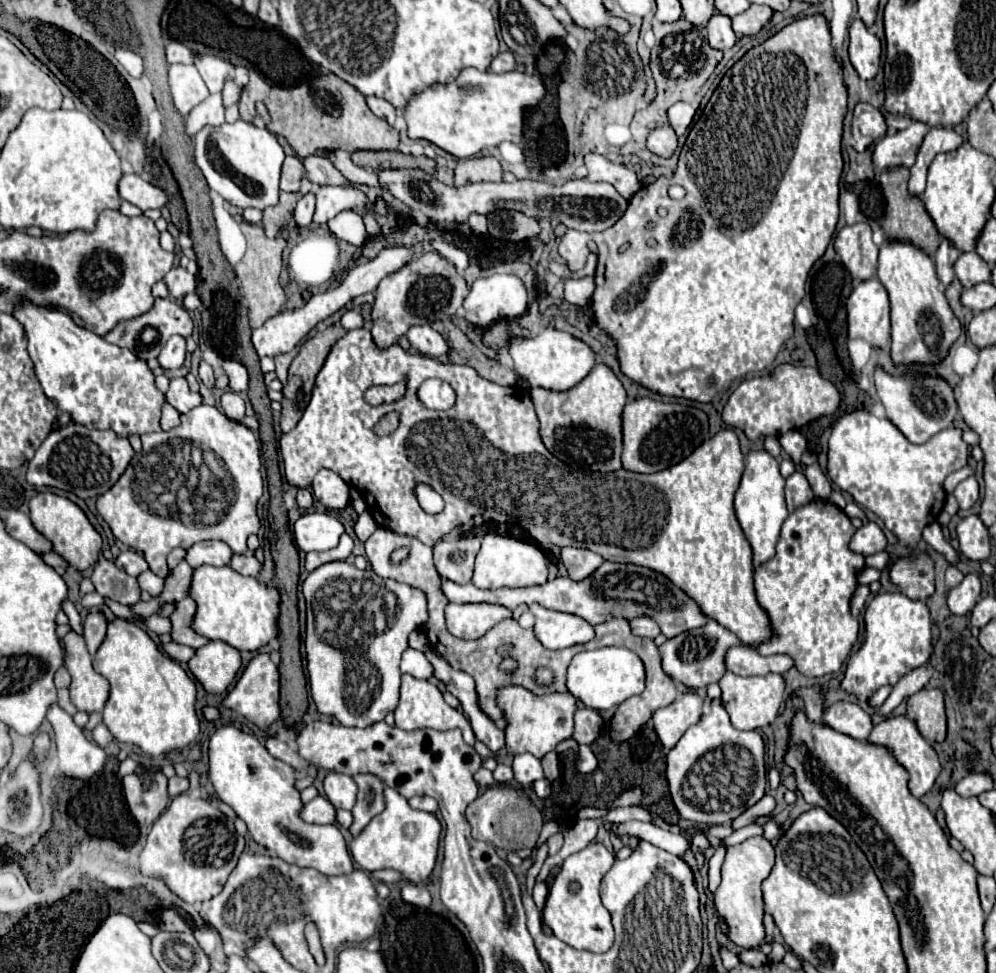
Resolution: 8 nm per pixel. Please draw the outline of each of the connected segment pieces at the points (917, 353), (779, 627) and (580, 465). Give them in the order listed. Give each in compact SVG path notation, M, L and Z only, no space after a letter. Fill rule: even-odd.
M885 239L881 245L881 251L879 251L877 279L887 289L889 301L891 301L891 341L893 341L891 343L891 359L893 359L893 363L895 365L911 365L911 363L937 365L937 363L941 363L947 357L949 347L957 341L957 337L961 333L961 323L953 315L953 311L945 299L945 293L939 289L939 279L935 275L933 259L927 257L915 245Z
M815 499L805 507L795 509L785 519L775 547L775 557L755 569L755 595L761 609L769 617L773 635L763 643L751 645L751 649L755 649L759 655L787 653L793 657L799 673L807 677L821 677L839 671L859 633L859 623L851 617L849 603L857 587L857 575L865 567L865 557L849 551L847 543L853 533L855 527L851 525L849 517L839 507L821 499Z
M595 365L591 373L573 389L557 393L547 389L531 389L529 391L537 417L541 421L541 439L543 445L563 463L567 463L573 469L583 471L617 471L621 469L621 411L625 407L625 389L621 381L615 377L615 373L607 365Z

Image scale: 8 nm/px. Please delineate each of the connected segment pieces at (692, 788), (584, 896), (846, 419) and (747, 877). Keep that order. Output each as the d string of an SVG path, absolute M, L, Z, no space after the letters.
M721 701L711 703L711 713L703 715L697 725L689 727L679 743L667 755L667 783L671 799L679 811L679 815L697 825L729 825L735 817L739 817L745 809L753 807L763 795L767 787L765 775L765 745L763 737L757 731L739 731L731 725L727 711Z
M589 843L585 849L569 855L563 861L543 909L543 921L551 927L555 937L575 949L585 949L591 953L607 953L611 949L615 935L609 911L603 907L599 897L599 883L603 875L613 867L613 863L615 855L601 843Z
M853 411L833 423L833 431L829 437L829 451L827 451L827 473L831 481L839 485L843 491L851 493L857 503L861 503L863 507L869 507L875 515L879 515L885 527L893 531L903 545L917 547L923 527L937 521L943 509L945 477L965 467L967 455L969 455L969 449L967 449L967 443L961 439L961 429L949 427L933 435L923 445L911 445L889 419L877 419L869 411Z
M749 837L735 847L727 847L725 861L721 867L721 883L715 891L715 905L719 915L729 925L729 939L743 949L757 949L765 939L763 915L765 903L761 899L761 883L775 867L775 847L771 841L761 837Z

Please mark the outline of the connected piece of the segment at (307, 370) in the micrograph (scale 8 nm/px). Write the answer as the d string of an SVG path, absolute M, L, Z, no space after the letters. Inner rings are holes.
M327 327L325 331L317 333L315 337L307 339L307 341L301 345L297 357L293 359L293 363L291 363L291 367L289 367L289 381L287 381L287 385L283 387L283 399L281 399L283 409L281 409L281 423L279 423L283 433L291 431L291 429L299 423L299 419L303 417L305 405L307 405L309 399L311 399L311 389L313 389L313 383L315 383L315 375L319 373L319 367L323 367L323 359L327 357L327 351L331 349L331 345L333 345L337 339L341 339L345 333L347 333L347 331L345 331L343 327Z

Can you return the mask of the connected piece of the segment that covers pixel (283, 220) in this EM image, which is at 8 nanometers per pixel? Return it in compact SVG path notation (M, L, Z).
M281 193L279 205L275 207L267 207L263 211L263 229L267 237L277 237L279 231L289 223L289 219L293 217L293 209L297 205L297 201L301 199L301 193Z

